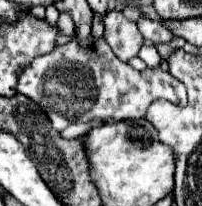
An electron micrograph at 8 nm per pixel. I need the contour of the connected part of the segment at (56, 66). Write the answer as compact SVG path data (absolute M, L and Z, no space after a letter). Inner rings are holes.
M94 37L86 39L86 43L82 43L82 39L72 39L70 43L36 57L18 77L16 91L36 101L48 113L56 131L64 131L72 121L142 119L150 103L156 99L186 105L186 87L182 87L170 73L162 69L146 69L138 73L116 59L104 39Z

